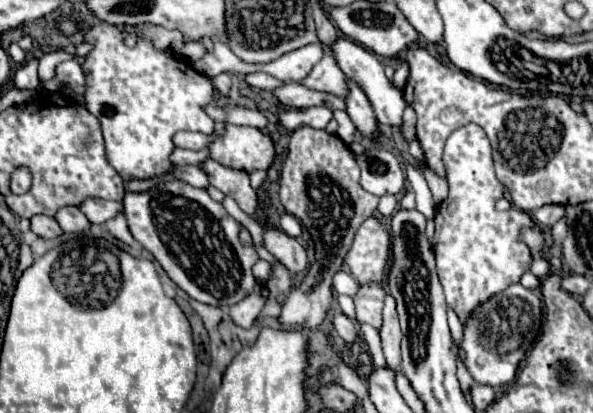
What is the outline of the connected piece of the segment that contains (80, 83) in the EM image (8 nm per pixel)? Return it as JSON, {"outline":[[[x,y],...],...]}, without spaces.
{"outline":[[[75,61],[61,63],[59,67],[56,67],[55,76],[51,81],[41,82],[40,87],[51,93],[55,93],[55,91],[59,90],[61,83],[68,84],[75,91],[83,91],[87,87],[87,83],[85,83],[85,75],[81,71],[81,65],[75,63]]]}

